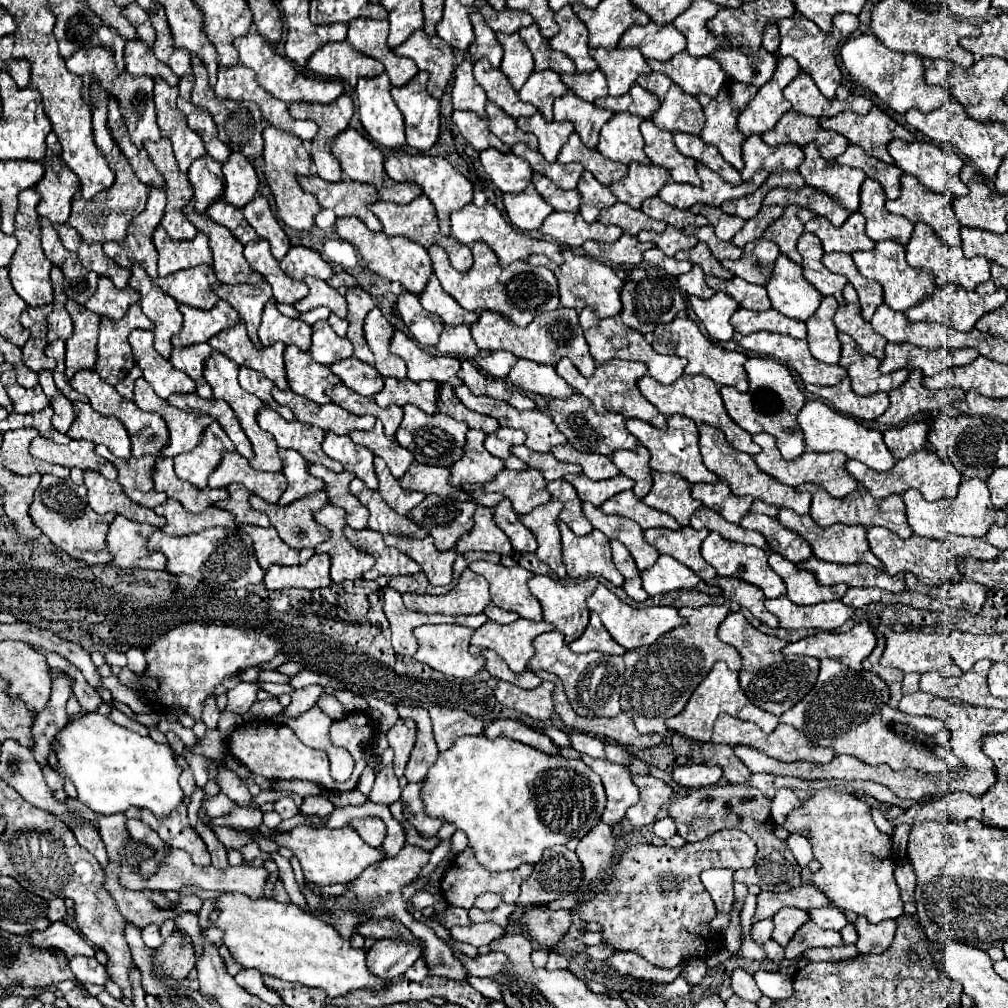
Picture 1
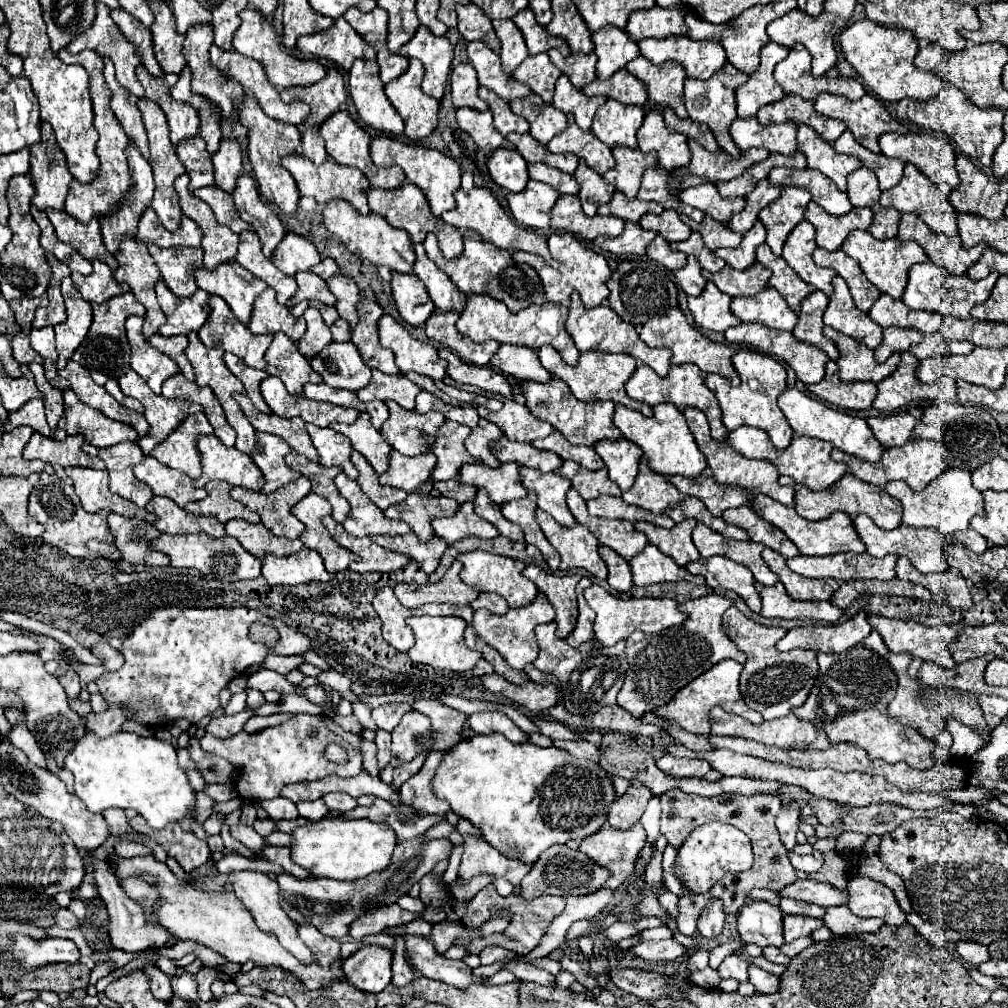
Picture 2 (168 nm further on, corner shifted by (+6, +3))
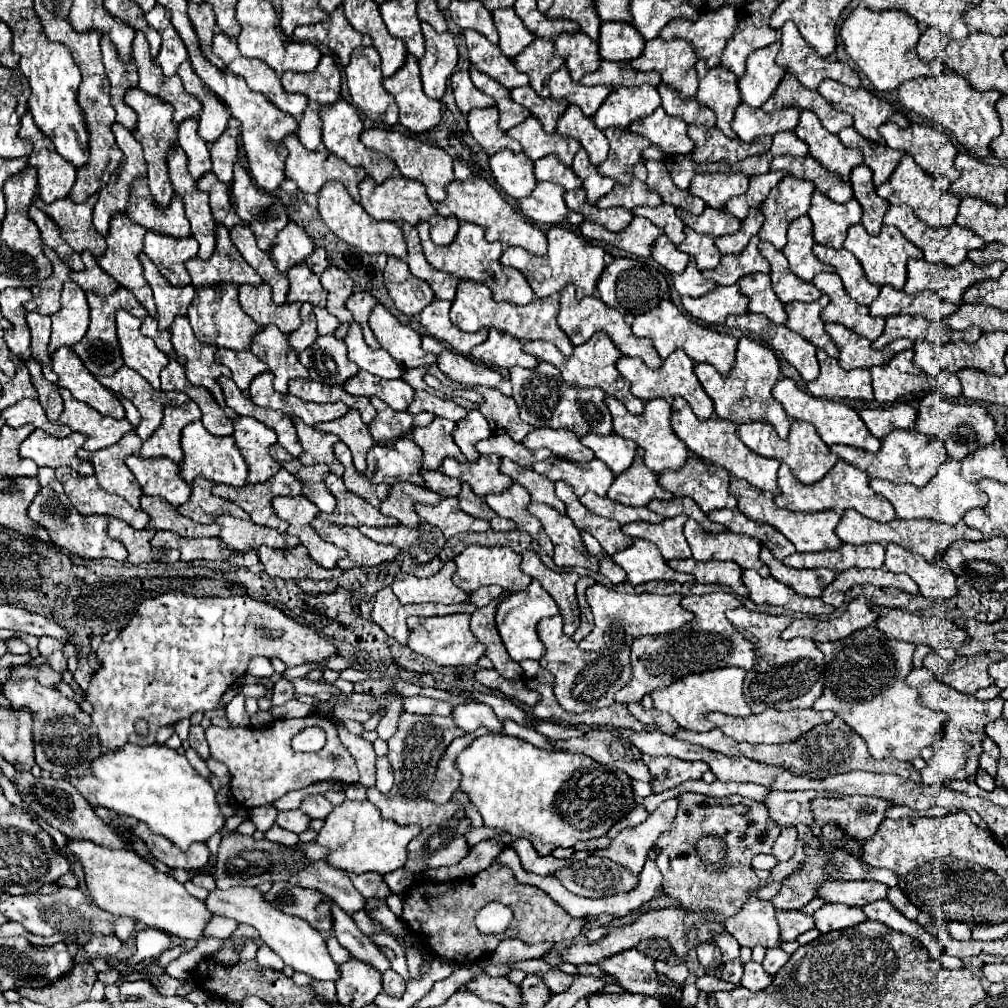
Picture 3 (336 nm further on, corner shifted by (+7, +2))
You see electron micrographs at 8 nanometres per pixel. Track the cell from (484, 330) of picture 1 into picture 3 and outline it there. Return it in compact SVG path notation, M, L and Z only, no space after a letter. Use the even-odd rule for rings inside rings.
M460 280L460 284L456 286L456 298L454 298L452 308L450 308L450 320L454 326L458 326L464 332L478 332L480 328L488 328L488 330L498 328L502 332L510 332L520 342L528 342L528 340L552 342L564 356L570 356L574 346L556 322L558 306L560 304L558 304L556 296L534 298L526 306L510 304L510 302L496 302L496 300L492 300L490 288L486 288L484 284L474 282L474 280Z

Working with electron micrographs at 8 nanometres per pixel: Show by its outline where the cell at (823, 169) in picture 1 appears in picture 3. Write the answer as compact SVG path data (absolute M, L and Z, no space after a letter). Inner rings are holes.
M810 110L802 112L796 134L808 142L810 154L828 170L834 170L842 180L848 180L850 170L862 164L862 152L858 152L858 148L846 148L836 134L826 132L818 116L814 116Z

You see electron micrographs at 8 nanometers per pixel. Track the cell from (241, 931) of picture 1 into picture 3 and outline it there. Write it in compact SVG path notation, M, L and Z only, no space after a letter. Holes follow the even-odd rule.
M68 840L64 848L54 846L54 852L66 860L76 858L82 864L84 882L92 902L114 916L128 916L148 928L158 928L170 936L174 934L190 940L200 940L204 926L214 916L202 900L190 896L180 882L158 872L134 850L110 850L90 840Z

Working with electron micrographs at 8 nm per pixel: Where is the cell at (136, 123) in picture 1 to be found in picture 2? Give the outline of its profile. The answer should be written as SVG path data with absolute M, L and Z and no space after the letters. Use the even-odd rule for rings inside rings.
M97 1L97 17L95 23L75 39L75 43L67 45L69 53L81 53L81 51L95 51L103 57L109 57L115 65L117 81L135 97L143 99L145 89L135 77L135 69L141 65L139 57L135 55L135 47L123 39L121 31L115 27L113 19L109 17L109 9L103 7L103 3Z

